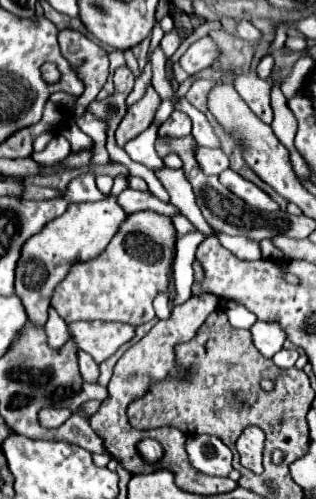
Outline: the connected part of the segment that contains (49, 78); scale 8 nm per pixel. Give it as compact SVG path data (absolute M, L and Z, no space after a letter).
M44 63L42 65L42 77L46 83L56 83L59 81L61 73L54 63Z

